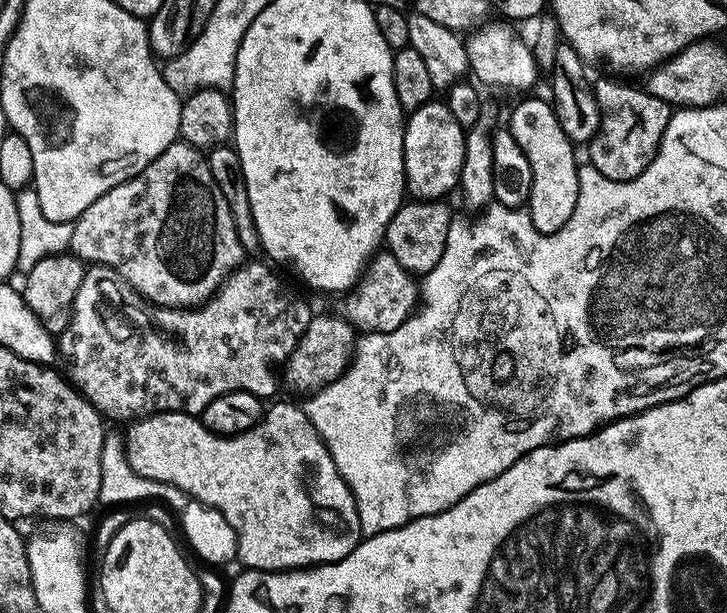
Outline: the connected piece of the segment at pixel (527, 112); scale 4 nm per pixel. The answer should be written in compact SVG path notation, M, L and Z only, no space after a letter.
M545 100L522 101L513 110L506 128L512 133L514 142L522 146L526 162L530 162L532 181L530 198L526 205L527 214L532 219L533 228L538 229L542 236L549 236L551 232L562 230L562 226L570 222L570 214L574 214L574 206L578 202L581 165L576 164L577 149L566 130L562 130L555 107Z

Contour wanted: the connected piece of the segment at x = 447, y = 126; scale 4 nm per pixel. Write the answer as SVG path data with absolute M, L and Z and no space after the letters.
M436 103L423 104L417 112L407 117L404 125L404 183L407 195L412 200L438 200L447 197L447 192L460 183L466 130L458 126L458 122L454 122L454 114L450 114L447 103Z

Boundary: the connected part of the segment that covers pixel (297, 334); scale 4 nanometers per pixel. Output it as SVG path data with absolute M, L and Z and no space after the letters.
M251 262L241 264L236 271L228 275L227 280L220 285L220 289L216 291L212 299L205 300L203 304L193 306L187 310L183 308L169 308L166 315L161 314L155 307L149 306L147 303L138 302L136 292L113 268L107 268L105 264L89 267L84 273L82 286L78 286L78 292L72 303L70 322L66 326L66 330L59 333L58 336L58 356L59 359L64 359L65 369L63 368L63 371L66 373L67 379L70 381L72 387L81 396L87 398L98 409L101 416L107 418L109 421L128 420L127 422L135 422L145 416L153 416L155 412L199 414L203 412L207 404L214 402L214 398L218 398L227 392L249 392L261 398L269 398L268 396L275 394L276 384L278 388L278 369L288 359L288 356L294 350L294 346L302 338L306 326L312 321L314 312L313 309L308 309L307 302L294 289L287 288L284 285L284 280L278 273L271 272L267 268L269 265L267 263L264 264L251 264Z

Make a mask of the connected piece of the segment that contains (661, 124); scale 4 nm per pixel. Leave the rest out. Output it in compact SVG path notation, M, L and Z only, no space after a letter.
M608 78L612 80L600 80L595 81L594 91L596 94L596 105L598 106L598 110L600 111L600 125L598 126L598 130L592 135L591 140L588 141L586 145L586 151L588 151L587 159L590 163L595 166L596 169L599 170L602 174L606 174L606 178L610 178L611 180L633 180L634 178L638 178L643 172L646 170L646 166L650 166L650 162L654 157L656 157L656 151L660 148L660 143L662 142L662 138L666 134L666 126L670 122L670 118L672 117L672 113L674 111L673 105L666 103L662 98L654 98L651 96L647 90L643 87L640 88L631 88L628 84L619 84L619 79L616 78Z

